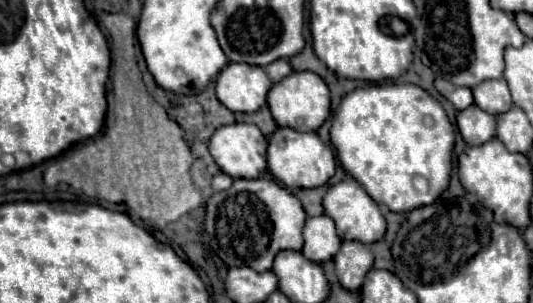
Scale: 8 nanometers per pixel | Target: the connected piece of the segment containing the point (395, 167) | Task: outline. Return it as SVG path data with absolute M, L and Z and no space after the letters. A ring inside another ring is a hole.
M376 83L359 87L341 99L331 125L331 143L337 149L337 157L345 173L359 181L375 203L385 205L393 213L411 211L423 205L435 203L435 199L449 187L451 153L453 153L453 125L447 119L445 109L425 89L411 83ZM419 181L425 181L425 189L419 189Z

